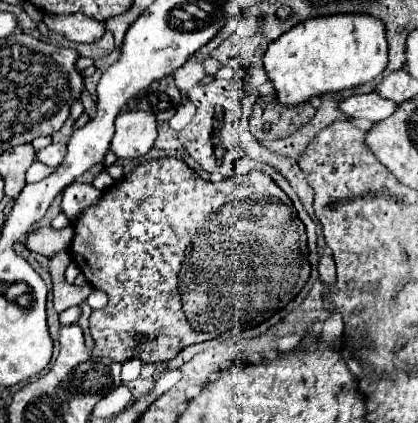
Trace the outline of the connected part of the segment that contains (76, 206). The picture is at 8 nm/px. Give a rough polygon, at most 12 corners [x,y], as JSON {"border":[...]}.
{"border":[[74,181],[62,191],[62,211],[74,223],[96,205],[100,189]]}

